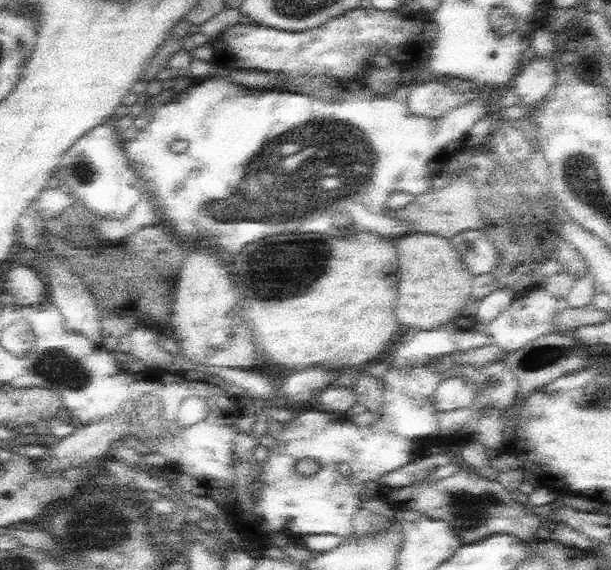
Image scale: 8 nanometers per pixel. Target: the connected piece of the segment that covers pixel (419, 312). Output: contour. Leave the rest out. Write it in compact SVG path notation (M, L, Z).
M410 233L398 241L398 307L396 315L402 325L414 329L437 329L453 322L461 315L464 308L472 301L472 289L476 276L470 272L470 267L462 263L462 254L454 248L453 239L430 233Z

